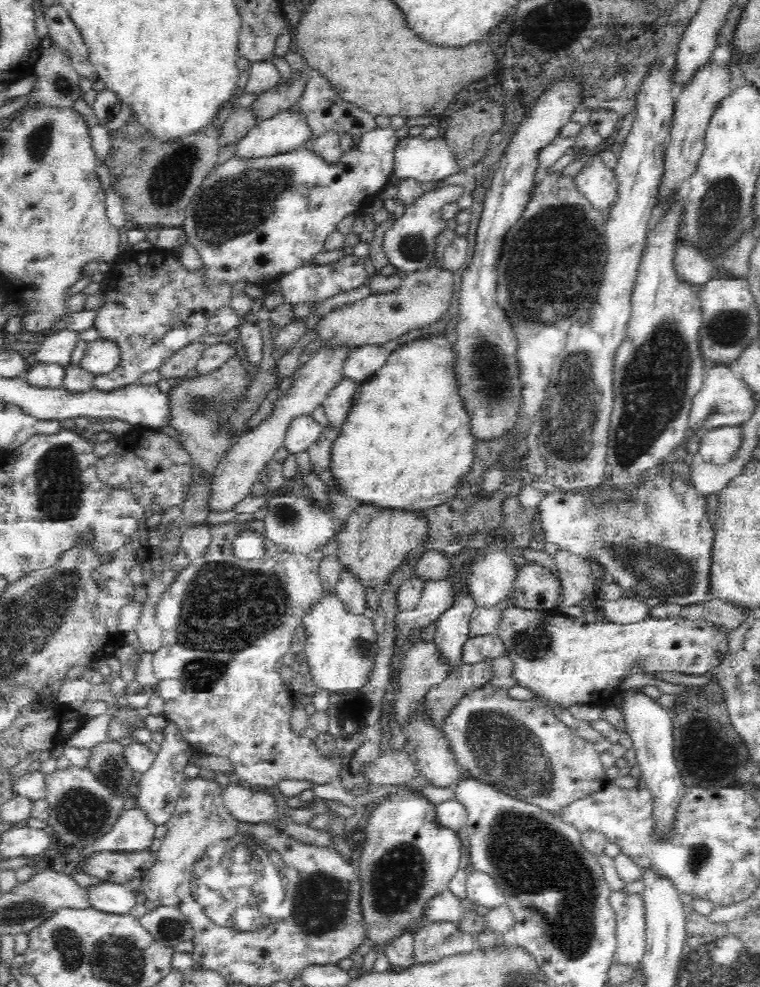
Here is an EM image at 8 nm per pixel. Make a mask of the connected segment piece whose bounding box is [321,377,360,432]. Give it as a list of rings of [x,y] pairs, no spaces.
[[[343,378],[340,383],[326,394],[321,407],[326,413],[329,424],[332,424],[339,432],[342,430],[348,412],[352,409],[354,396],[360,384]]]

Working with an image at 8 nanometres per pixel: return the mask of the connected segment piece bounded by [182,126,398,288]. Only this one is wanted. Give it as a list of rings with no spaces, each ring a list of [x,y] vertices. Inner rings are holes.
[[[374,127],[372,130],[366,131],[361,134],[358,148],[350,148],[341,152],[339,159],[330,162],[325,158],[320,157],[311,148],[306,150],[284,151],[282,154],[264,155],[258,158],[244,158],[240,155],[234,155],[228,158],[222,164],[215,164],[213,170],[206,176],[204,182],[199,186],[195,192],[193,199],[186,206],[185,219],[183,222],[182,230],[187,236],[187,242],[190,246],[196,248],[206,272],[206,283],[230,283],[233,285],[240,280],[246,280],[250,284],[256,284],[264,288],[265,285],[270,284],[272,280],[279,279],[282,275],[311,263],[312,258],[316,254],[324,251],[324,243],[326,238],[331,232],[336,231],[336,226],[342,218],[346,218],[348,214],[357,214],[361,212],[372,200],[378,192],[384,190],[384,186],[388,184],[393,175],[395,148],[397,144],[397,137],[395,130],[392,127],[380,128]]]

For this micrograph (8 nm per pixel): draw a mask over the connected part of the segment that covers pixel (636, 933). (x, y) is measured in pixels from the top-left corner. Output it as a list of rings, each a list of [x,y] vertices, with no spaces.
[[[620,890],[612,892],[609,904],[617,919],[616,961],[632,966],[640,964],[645,953],[645,905],[641,894]]]

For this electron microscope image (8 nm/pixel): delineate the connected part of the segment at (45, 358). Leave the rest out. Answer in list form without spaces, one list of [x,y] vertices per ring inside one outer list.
[[[63,329],[43,335],[40,349],[34,354],[32,361],[44,365],[70,365],[73,350],[78,344],[79,333]]]

